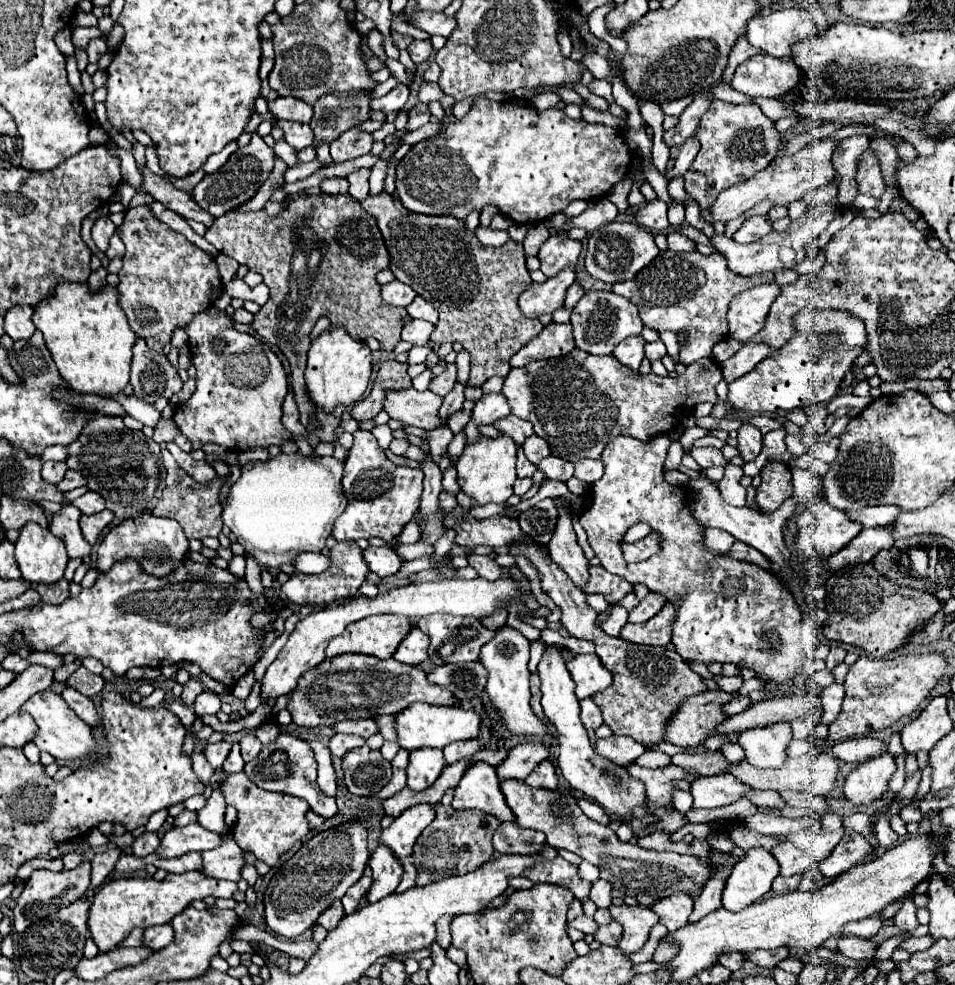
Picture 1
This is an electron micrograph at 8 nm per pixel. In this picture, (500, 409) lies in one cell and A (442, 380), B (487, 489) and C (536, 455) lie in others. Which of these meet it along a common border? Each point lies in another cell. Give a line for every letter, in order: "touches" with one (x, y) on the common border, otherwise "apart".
A: apart
B: touches (474, 443)
C: apart

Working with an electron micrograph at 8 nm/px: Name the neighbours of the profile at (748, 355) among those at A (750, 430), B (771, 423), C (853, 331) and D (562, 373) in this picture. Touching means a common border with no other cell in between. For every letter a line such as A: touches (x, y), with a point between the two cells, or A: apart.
A: apart
B: apart
C: touches (755, 367)
D: touches (721, 371)

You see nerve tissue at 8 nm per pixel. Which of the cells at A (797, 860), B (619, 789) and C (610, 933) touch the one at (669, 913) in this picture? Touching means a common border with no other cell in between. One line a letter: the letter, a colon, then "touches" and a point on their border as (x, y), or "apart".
A: apart
B: apart
C: apart

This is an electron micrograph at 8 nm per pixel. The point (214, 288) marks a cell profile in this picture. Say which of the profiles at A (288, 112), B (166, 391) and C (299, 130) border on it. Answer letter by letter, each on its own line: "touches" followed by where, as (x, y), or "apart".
A: apart
B: touches (149, 346)
C: apart

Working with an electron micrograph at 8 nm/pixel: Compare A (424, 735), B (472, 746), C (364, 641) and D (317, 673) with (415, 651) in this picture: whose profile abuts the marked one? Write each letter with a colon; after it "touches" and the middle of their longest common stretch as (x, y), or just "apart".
A: apart
B: apart
C: touches (401, 639)
D: touches (404, 663)

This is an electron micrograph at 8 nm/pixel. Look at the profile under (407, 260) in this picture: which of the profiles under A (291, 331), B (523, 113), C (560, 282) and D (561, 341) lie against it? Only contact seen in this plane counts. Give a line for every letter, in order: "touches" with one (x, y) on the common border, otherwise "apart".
A: touches (379, 230)
B: touches (429, 214)
C: touches (519, 307)
D: touches (523, 346)

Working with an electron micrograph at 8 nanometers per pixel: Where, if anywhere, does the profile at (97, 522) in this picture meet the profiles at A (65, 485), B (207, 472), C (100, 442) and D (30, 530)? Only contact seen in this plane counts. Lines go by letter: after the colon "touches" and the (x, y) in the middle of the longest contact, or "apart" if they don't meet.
A: apart
B: apart
C: touches (110, 511)
D: apart

